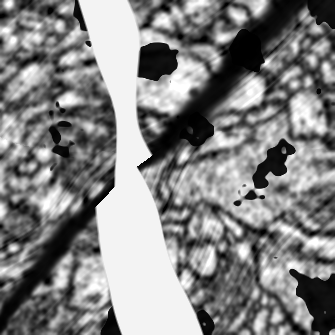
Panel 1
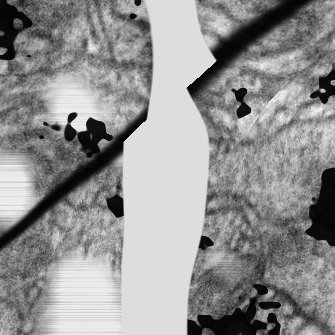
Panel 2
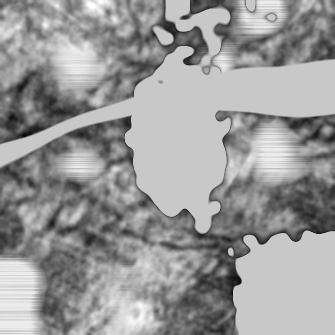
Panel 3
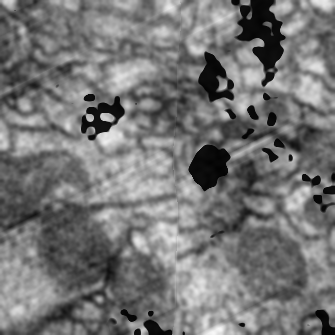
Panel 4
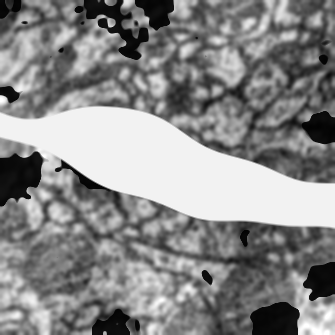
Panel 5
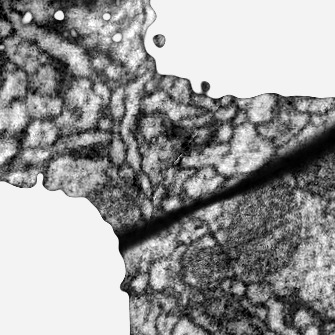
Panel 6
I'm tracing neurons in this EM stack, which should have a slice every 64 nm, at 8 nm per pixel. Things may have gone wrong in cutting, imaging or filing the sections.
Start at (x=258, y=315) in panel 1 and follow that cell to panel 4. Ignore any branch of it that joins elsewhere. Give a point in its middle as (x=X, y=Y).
(x=85, y=310)

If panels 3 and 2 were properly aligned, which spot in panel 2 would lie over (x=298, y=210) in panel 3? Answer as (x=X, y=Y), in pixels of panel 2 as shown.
(x=307, y=184)

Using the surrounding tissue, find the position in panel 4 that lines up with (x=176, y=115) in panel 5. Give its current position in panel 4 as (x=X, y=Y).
(x=167, y=134)

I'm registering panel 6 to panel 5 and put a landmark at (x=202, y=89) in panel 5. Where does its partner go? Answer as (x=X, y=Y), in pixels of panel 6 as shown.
(x=219, y=121)

